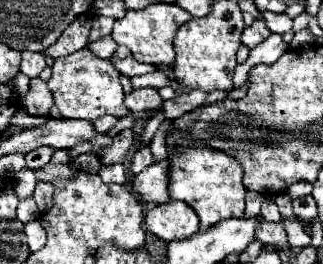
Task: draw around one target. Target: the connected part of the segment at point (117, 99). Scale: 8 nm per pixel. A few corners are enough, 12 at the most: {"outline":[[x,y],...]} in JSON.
{"outline":[[88,48],[54,60],[64,118],[128,116],[120,72]]}

